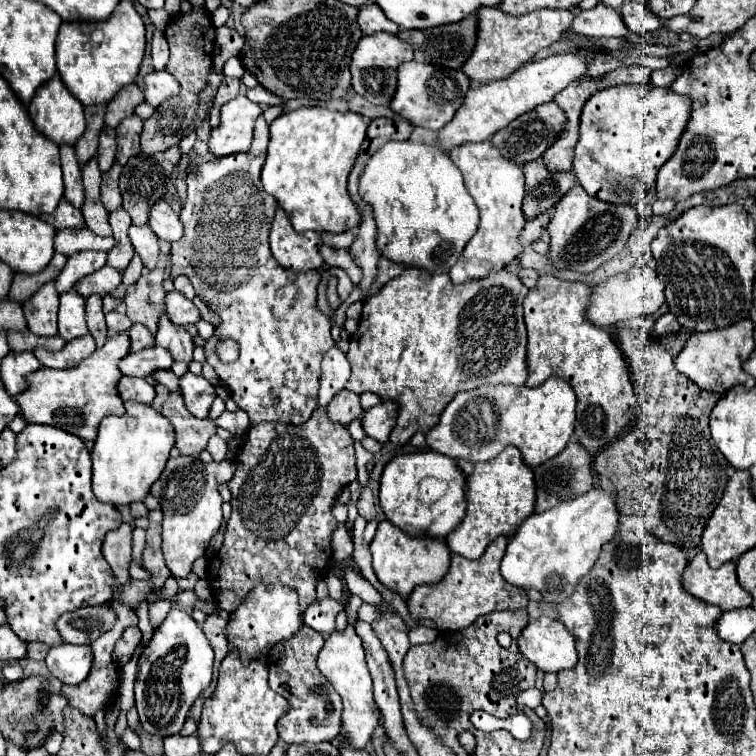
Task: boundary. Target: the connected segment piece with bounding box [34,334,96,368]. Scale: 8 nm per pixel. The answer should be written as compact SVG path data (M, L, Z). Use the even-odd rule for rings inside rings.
M90 334L68 342L60 352L50 352L44 348L36 348L34 356L40 360L42 366L46 368L72 368L84 358L88 358L96 350L94 338Z

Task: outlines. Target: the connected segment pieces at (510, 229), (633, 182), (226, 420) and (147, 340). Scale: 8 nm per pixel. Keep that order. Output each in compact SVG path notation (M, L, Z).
M490 140L478 144L464 144L450 152L452 162L464 174L464 184L474 198L480 210L480 228L460 254L458 262L452 266L450 280L454 284L462 284L468 280L484 278L496 270L506 268L522 254L520 232L524 230L524 214L522 214L522 198L524 198L524 174L522 168L510 160L506 160Z
M624 84L598 90L584 106L580 116L580 140L576 144L574 174L578 184L594 198L610 204L636 206L646 192L654 186L660 166L674 154L684 126L690 118L690 104L686 96L674 94L670 88L658 88L654 84Z
M244 410L222 412L222 416L216 418L216 426L218 428L226 428L232 434L244 434L250 428L250 420L248 420Z
M134 324L126 334L130 338L130 352L140 352L144 348L152 348L154 346L154 336L148 332L146 326Z

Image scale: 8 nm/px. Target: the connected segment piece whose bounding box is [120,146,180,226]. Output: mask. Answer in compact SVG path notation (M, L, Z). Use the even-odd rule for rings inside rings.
M172 146L170 150L164 150L160 154L148 156L148 154L138 154L126 162L120 174L120 192L122 192L122 208L130 214L134 226L144 226L148 222L148 212L152 204L160 198L166 196L168 184L170 184L170 174L176 168L180 160L180 148Z

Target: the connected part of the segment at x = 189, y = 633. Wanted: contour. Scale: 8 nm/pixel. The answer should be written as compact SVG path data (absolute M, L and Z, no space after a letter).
M170 610L166 620L154 630L148 648L138 660L134 694L142 728L156 736L178 734L186 722L190 706L212 680L212 662L214 652L202 628L184 610Z

